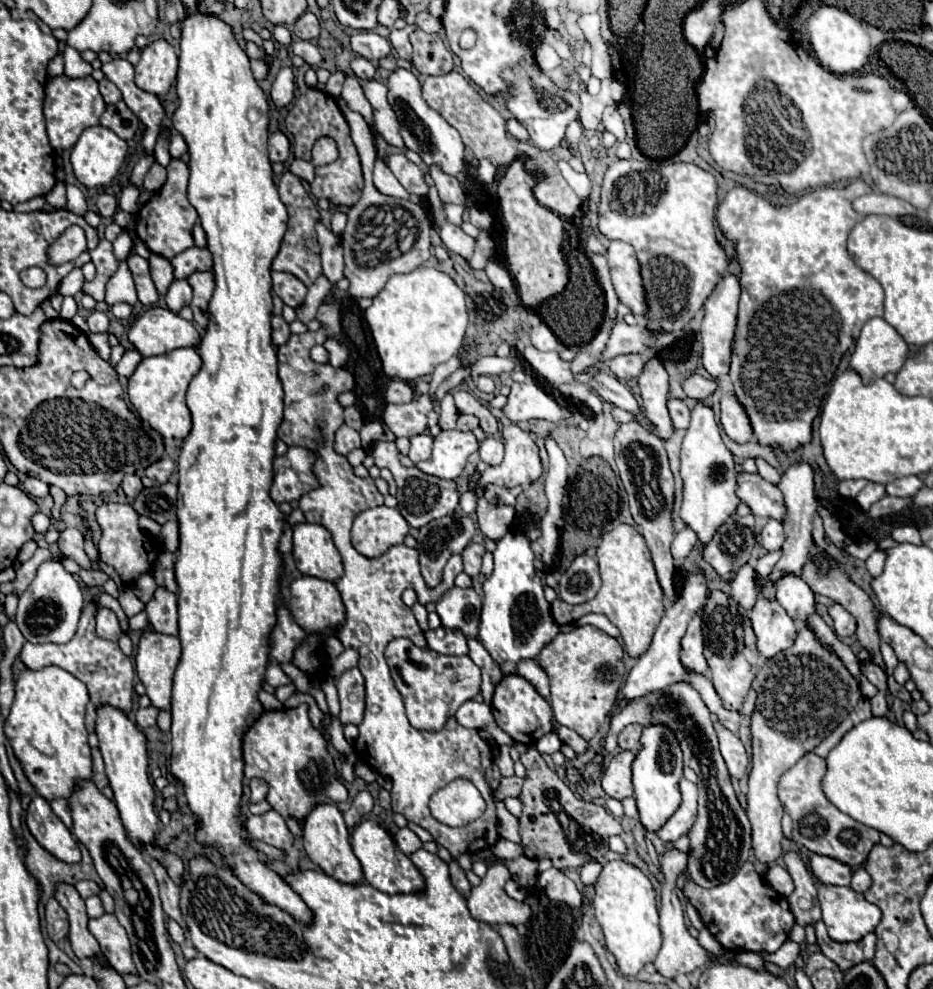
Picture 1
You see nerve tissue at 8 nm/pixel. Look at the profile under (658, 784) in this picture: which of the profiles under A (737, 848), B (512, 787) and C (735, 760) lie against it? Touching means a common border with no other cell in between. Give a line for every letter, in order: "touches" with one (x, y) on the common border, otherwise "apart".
A: touches (674, 734)
B: apart
C: apart

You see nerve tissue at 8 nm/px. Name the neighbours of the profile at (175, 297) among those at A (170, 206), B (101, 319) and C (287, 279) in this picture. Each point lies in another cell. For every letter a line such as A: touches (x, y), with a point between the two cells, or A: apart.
A: apart
B: apart
C: apart

